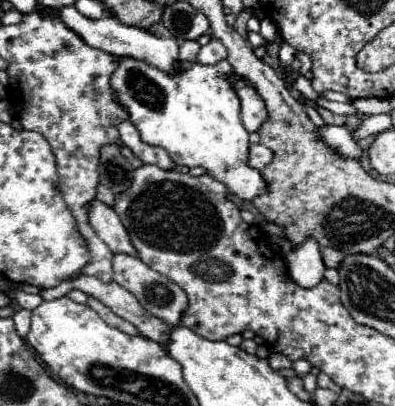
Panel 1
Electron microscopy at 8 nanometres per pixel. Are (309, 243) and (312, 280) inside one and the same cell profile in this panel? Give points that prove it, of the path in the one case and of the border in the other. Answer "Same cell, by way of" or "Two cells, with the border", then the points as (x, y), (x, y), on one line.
Same cell, by way of (301, 261)

